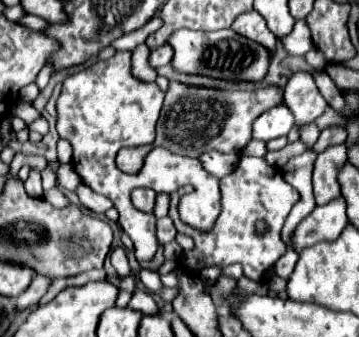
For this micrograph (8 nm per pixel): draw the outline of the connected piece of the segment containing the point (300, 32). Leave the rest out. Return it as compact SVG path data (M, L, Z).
M297 20L293 30L285 36L279 36L279 42L283 44L283 48L291 54L291 56L305 56L313 44L311 44L311 34L307 28L305 20Z

